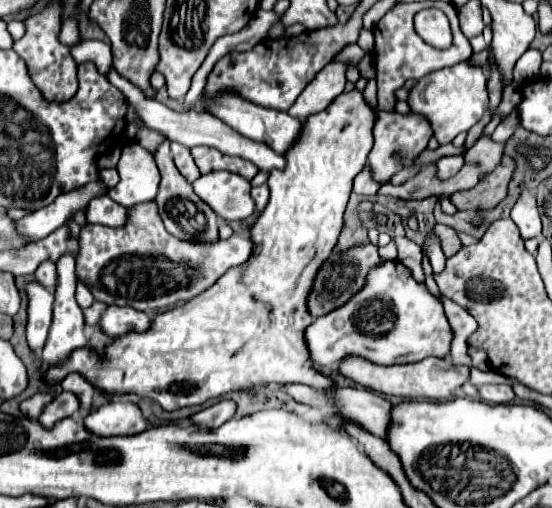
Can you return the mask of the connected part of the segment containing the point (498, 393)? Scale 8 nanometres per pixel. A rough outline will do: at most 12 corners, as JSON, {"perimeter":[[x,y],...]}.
{"perimeter":[[479,386],[489,404],[515,402],[511,386]]}

